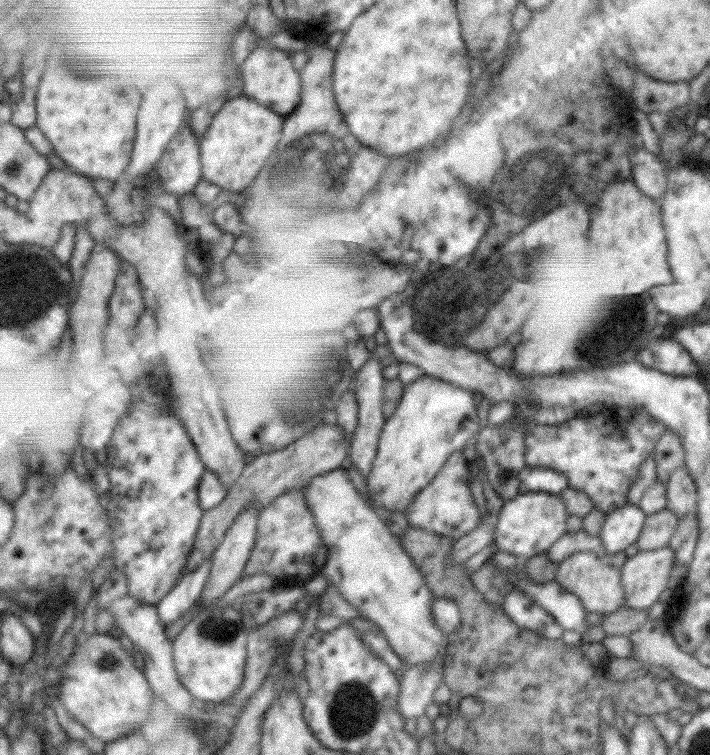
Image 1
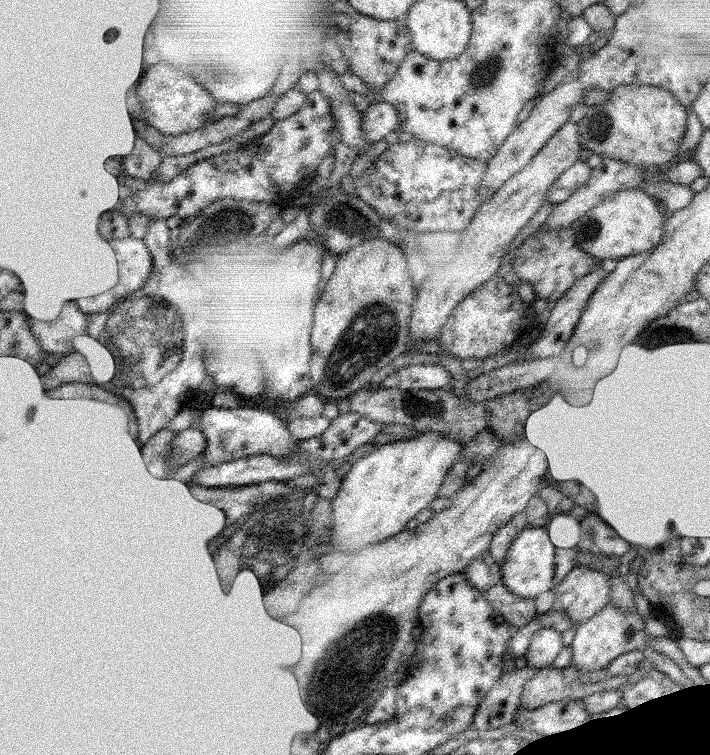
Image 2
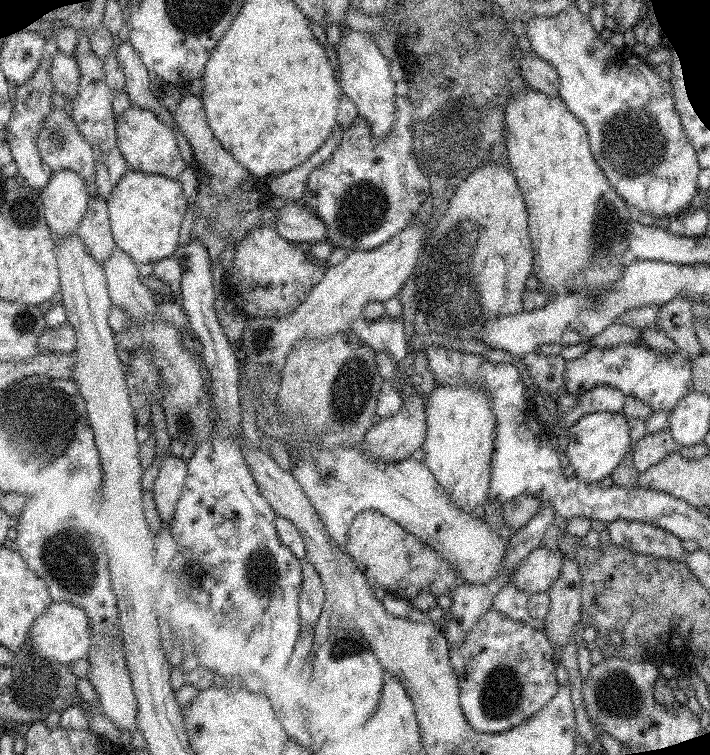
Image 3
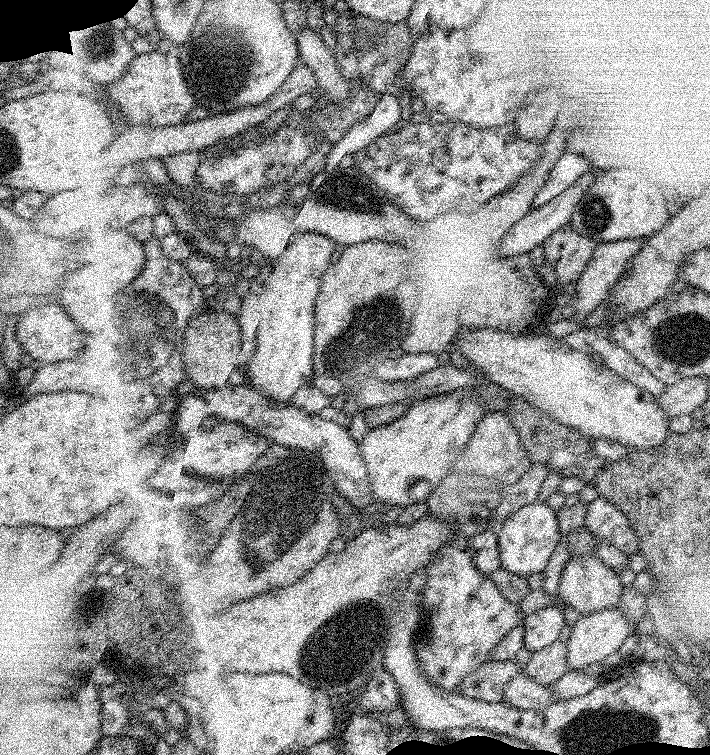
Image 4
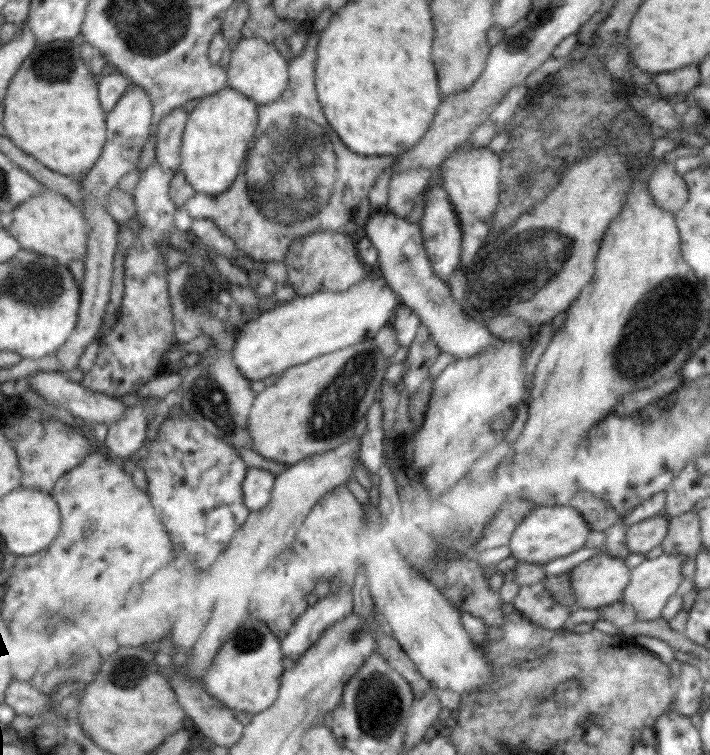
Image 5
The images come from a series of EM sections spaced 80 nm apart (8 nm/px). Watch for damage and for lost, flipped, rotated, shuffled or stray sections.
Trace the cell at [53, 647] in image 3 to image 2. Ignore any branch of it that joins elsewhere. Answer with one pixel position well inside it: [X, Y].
[439, 27]

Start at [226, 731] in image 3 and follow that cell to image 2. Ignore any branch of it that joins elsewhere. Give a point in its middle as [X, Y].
[643, 125]

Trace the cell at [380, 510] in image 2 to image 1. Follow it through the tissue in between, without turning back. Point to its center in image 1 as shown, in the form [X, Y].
[434, 418]

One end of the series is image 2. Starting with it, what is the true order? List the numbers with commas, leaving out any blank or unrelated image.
2, 5, 4, 1, 3

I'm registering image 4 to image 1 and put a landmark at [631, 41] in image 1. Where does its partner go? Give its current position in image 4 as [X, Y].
[47, 709]

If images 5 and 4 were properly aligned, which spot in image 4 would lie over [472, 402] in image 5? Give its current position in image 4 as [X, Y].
[394, 465]

